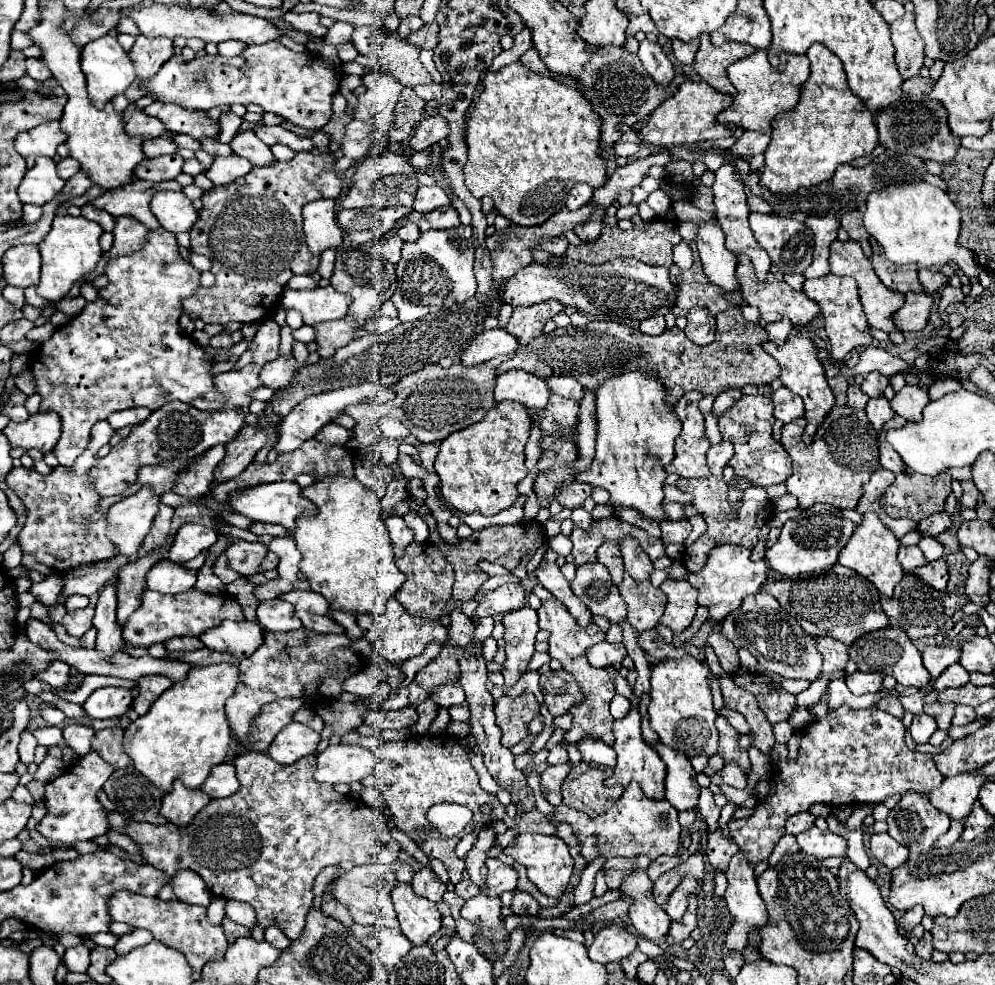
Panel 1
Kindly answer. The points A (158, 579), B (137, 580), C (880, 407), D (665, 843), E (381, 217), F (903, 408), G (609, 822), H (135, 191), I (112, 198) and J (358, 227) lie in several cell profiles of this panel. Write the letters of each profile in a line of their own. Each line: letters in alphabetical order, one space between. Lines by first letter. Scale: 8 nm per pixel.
A
B
C
D G
E J
F
H I

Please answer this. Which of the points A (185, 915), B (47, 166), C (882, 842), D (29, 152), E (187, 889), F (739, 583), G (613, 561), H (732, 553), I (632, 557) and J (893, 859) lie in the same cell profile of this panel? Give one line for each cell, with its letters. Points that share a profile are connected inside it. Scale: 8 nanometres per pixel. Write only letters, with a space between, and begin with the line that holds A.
A
B
C J
D
E
F H
G
I

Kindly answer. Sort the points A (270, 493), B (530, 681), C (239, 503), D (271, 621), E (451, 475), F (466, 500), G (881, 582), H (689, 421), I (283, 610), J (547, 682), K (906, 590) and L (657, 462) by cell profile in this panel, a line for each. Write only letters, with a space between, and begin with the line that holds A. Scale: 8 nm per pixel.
A C
B
D I
E F
G
H
J
K
L

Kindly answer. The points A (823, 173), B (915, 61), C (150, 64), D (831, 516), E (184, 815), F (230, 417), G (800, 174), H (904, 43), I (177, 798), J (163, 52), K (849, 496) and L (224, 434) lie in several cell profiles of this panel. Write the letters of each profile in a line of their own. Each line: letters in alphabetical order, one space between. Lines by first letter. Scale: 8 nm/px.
A G
B H
C J
D
E I
F L
K

